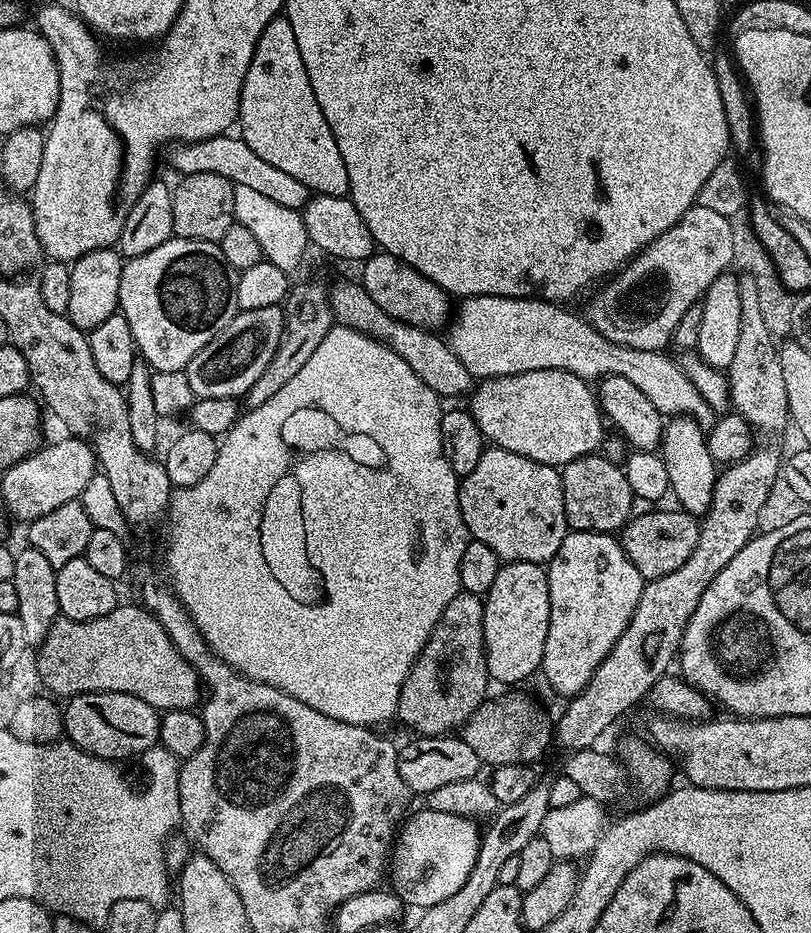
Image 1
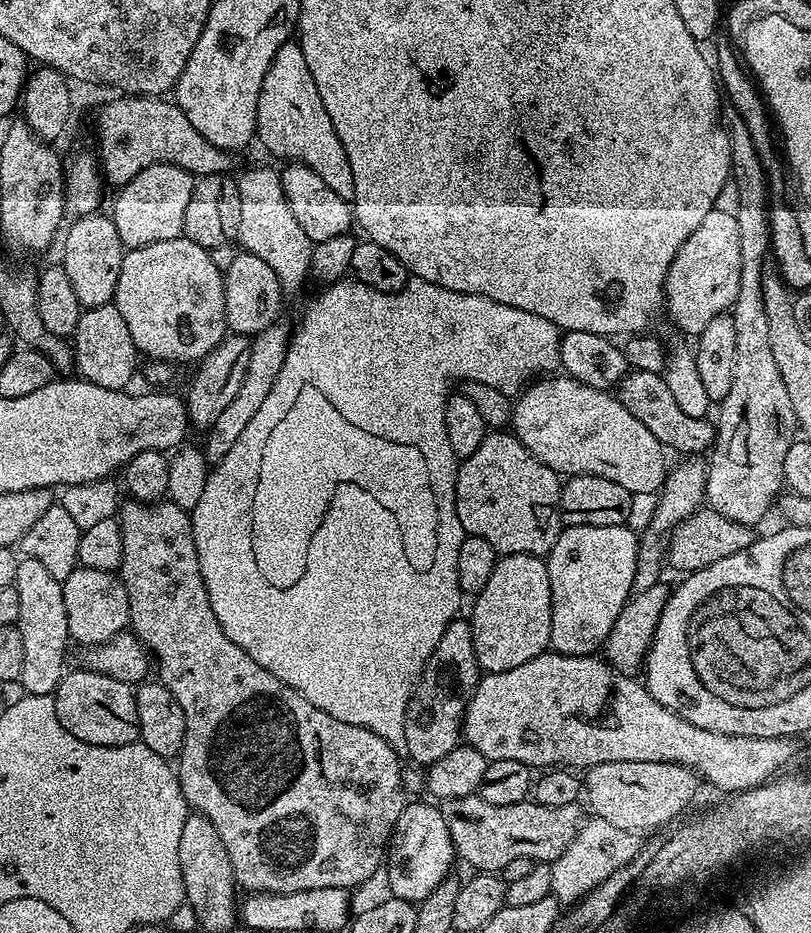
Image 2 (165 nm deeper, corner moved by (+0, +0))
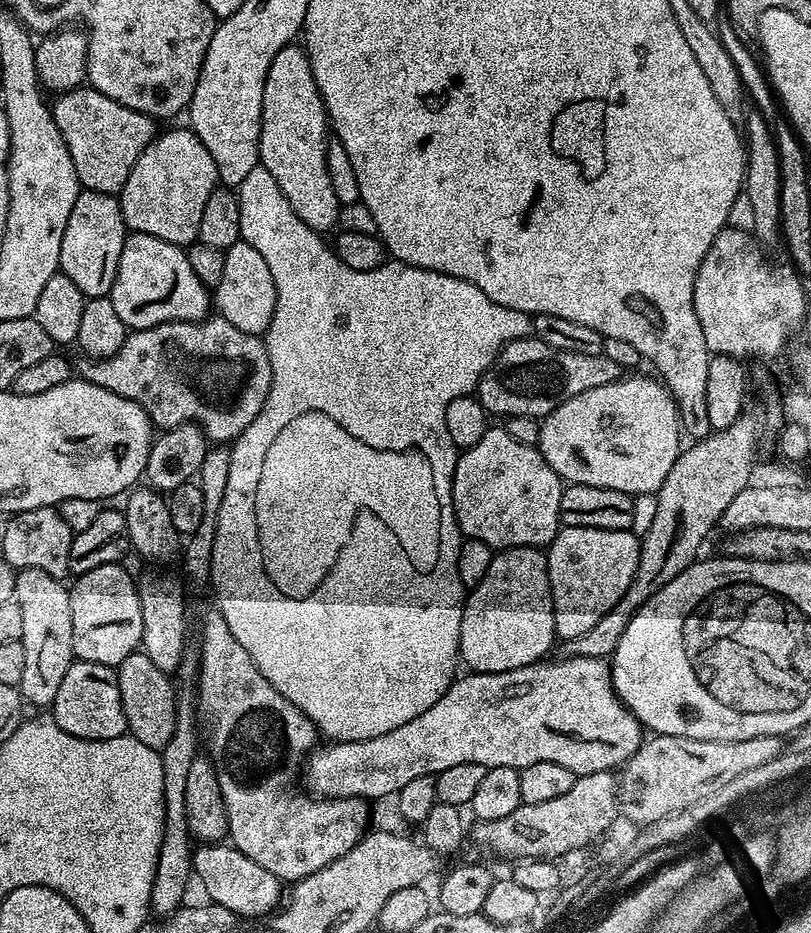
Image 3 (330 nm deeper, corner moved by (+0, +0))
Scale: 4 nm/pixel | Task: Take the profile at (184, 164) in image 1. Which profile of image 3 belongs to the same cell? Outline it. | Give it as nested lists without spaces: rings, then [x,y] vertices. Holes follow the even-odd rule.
[[[91,86],[59,93],[50,107],[58,130],[62,130],[66,150],[74,158],[80,187],[90,192],[120,193],[126,178],[130,178],[130,170],[134,170],[134,162],[138,162],[146,146],[158,135],[158,124],[153,117],[114,102],[114,98],[106,98],[106,94]]]

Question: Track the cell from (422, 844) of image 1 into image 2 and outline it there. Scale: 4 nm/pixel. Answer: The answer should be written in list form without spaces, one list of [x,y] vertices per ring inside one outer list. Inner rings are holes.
[[[405,803],[392,831],[392,839],[386,849],[386,872],[388,868],[388,888],[392,891],[389,893],[397,900],[419,902],[426,899],[453,871],[454,849],[450,830],[446,830],[446,822],[442,818],[439,807],[435,803],[432,804]]]

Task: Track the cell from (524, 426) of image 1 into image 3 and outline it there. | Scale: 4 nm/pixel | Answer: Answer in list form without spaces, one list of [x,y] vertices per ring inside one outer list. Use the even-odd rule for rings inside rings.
[[[636,376],[633,380],[621,378],[606,386],[594,386],[582,394],[574,394],[562,406],[540,420],[540,453],[560,475],[561,481],[582,486],[606,486],[606,490],[631,492],[633,497],[656,494],[661,491],[670,474],[670,466],[682,451],[680,410],[676,399],[659,379]]]

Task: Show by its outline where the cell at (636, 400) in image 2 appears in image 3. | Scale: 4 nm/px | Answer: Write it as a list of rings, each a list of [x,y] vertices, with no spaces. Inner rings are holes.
[[[535,335],[524,336],[520,340],[512,340],[504,346],[496,356],[496,360],[484,372],[480,379],[478,399],[480,405],[493,417],[534,416],[543,418],[553,412],[562,402],[574,398],[574,394],[582,394],[586,390],[594,390],[594,386],[606,386],[610,382],[621,379],[622,370],[618,362],[606,358],[603,352],[598,354],[570,354],[570,350],[554,350],[554,346],[546,346],[546,342],[536,339]]]

